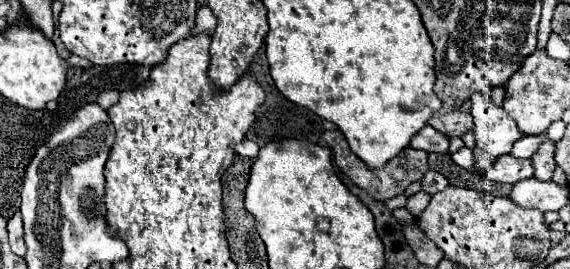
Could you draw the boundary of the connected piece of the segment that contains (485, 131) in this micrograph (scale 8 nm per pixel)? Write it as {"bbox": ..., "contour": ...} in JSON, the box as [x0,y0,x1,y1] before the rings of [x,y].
{"bbox":[471,94,521,174],"contour":[[[473,94],[471,116],[475,120],[475,162],[477,174],[489,172],[499,156],[509,154],[521,132],[503,108],[493,106],[489,98]]]}

